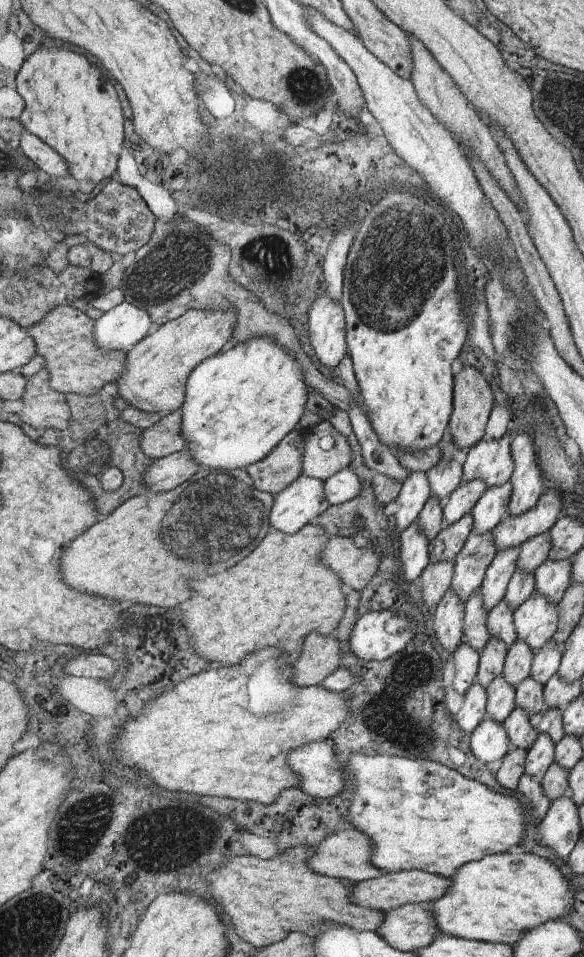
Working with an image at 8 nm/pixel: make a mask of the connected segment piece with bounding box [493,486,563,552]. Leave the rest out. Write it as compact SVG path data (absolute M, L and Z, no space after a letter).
M550 486L548 492L540 498L540 502L536 502L536 506L526 514L520 516L506 514L500 520L500 524L493 528L494 546L497 552L504 552L512 546L514 548L521 546L532 536L540 536L546 530L549 531L558 520L558 514L562 509L562 498L562 490Z

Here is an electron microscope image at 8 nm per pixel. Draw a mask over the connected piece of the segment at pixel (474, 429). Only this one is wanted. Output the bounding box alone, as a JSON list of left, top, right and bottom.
[450,364,492,450]

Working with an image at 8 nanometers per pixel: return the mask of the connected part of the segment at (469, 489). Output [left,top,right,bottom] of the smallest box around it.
[443,478,487,526]

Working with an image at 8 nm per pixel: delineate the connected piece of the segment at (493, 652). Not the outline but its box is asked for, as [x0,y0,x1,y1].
[477,638,507,688]

